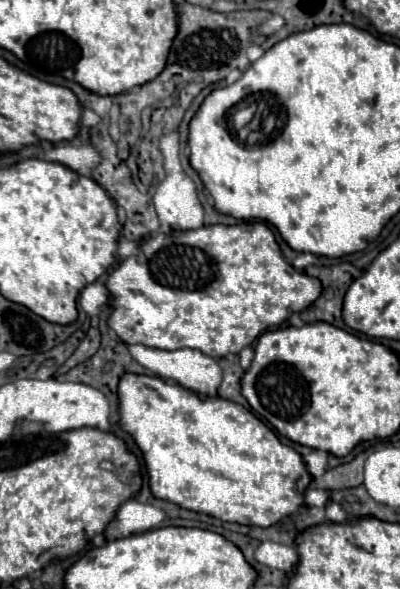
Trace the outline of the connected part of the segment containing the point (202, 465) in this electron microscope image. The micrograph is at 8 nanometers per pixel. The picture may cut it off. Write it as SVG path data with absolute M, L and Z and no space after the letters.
M125 372L121 376L117 394L119 394L119 426L121 426L121 430L129 432L133 436L135 444L139 446L139 450L143 454L143 460L145 460L147 476L149 476L149 488L151 488L151 494L155 498L173 502L173 504L177 504L181 508L187 508L187 510L193 510L193 512L203 512L203 514L215 516L215 518L219 518L223 522L237 522L237 524L249 524L249 526L261 526L261 528L267 528L267 526L275 524L283 516L287 516L287 514L295 512L299 506L303 506L303 490L309 486L311 476L309 476L301 456L291 446L281 444L281 440L257 416L253 416L241 404L235 404L235 402L219 398L219 396L213 396L213 398L209 396L209 398L201 400L195 392L191 392L191 390L187 390L187 388L175 384L175 382L165 382L159 376L129 374L129 372Z

